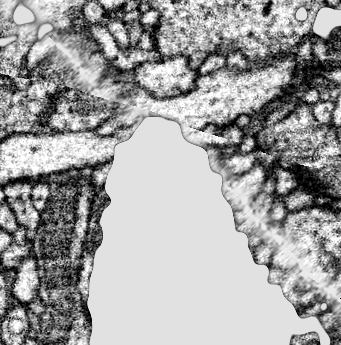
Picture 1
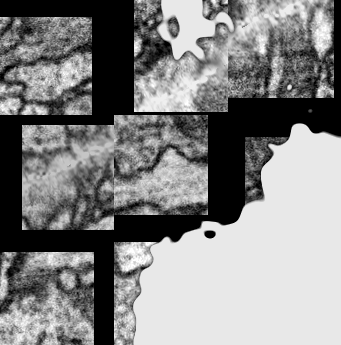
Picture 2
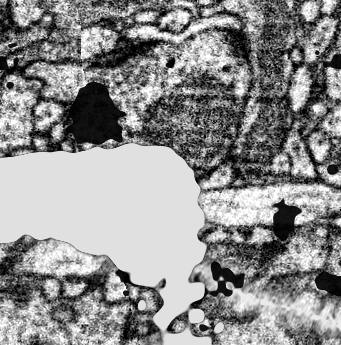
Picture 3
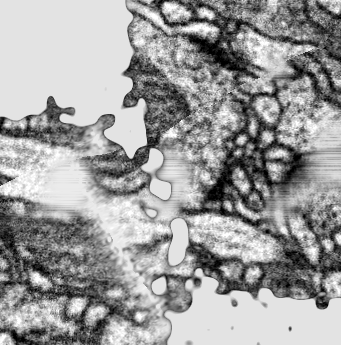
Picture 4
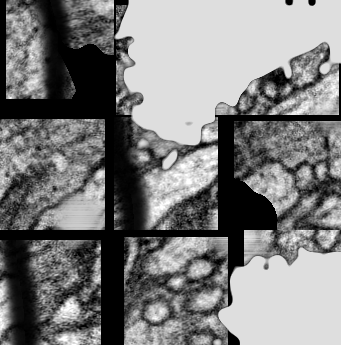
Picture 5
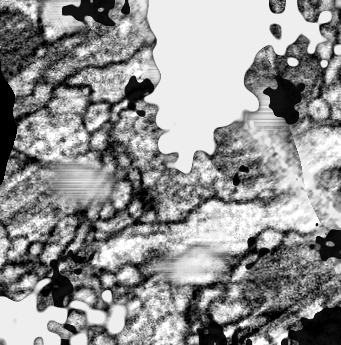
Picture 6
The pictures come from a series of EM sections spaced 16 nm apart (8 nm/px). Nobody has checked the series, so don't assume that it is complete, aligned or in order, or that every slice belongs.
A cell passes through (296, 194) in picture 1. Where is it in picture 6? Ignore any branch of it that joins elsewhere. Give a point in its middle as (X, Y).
(94, 160)

